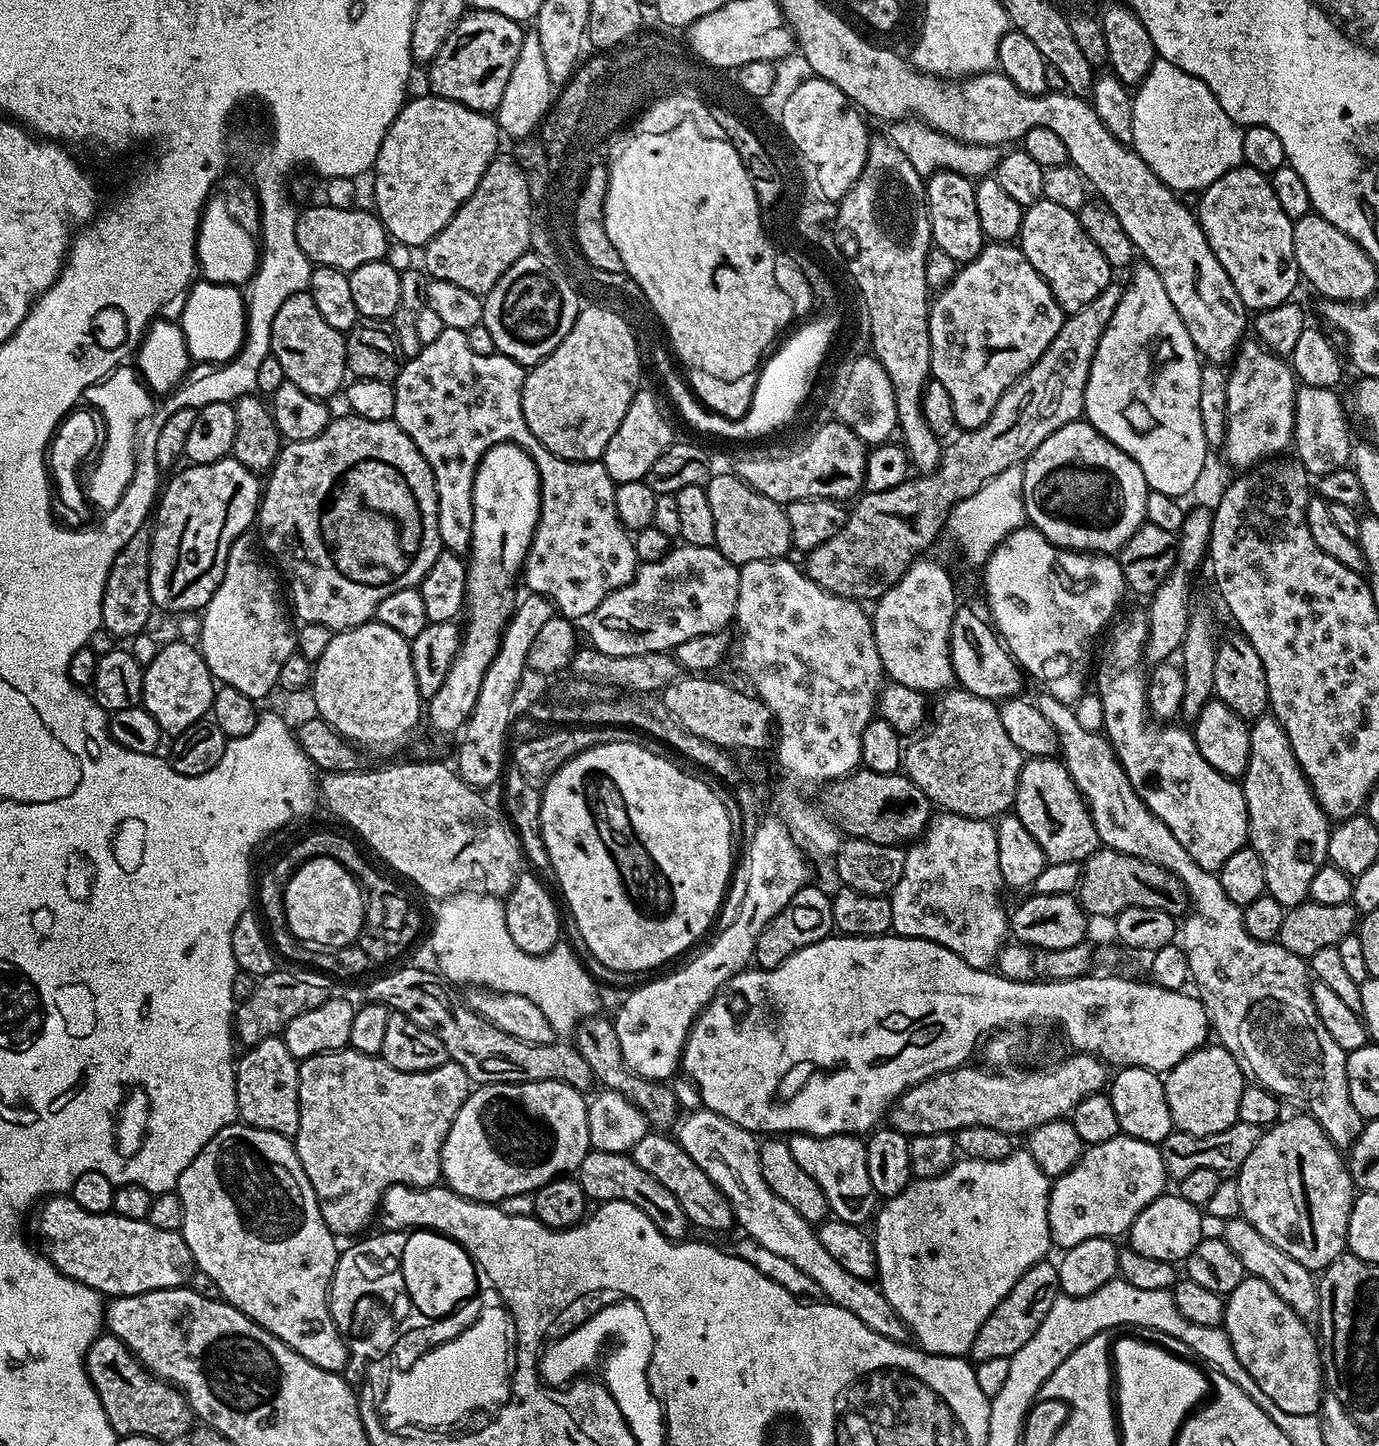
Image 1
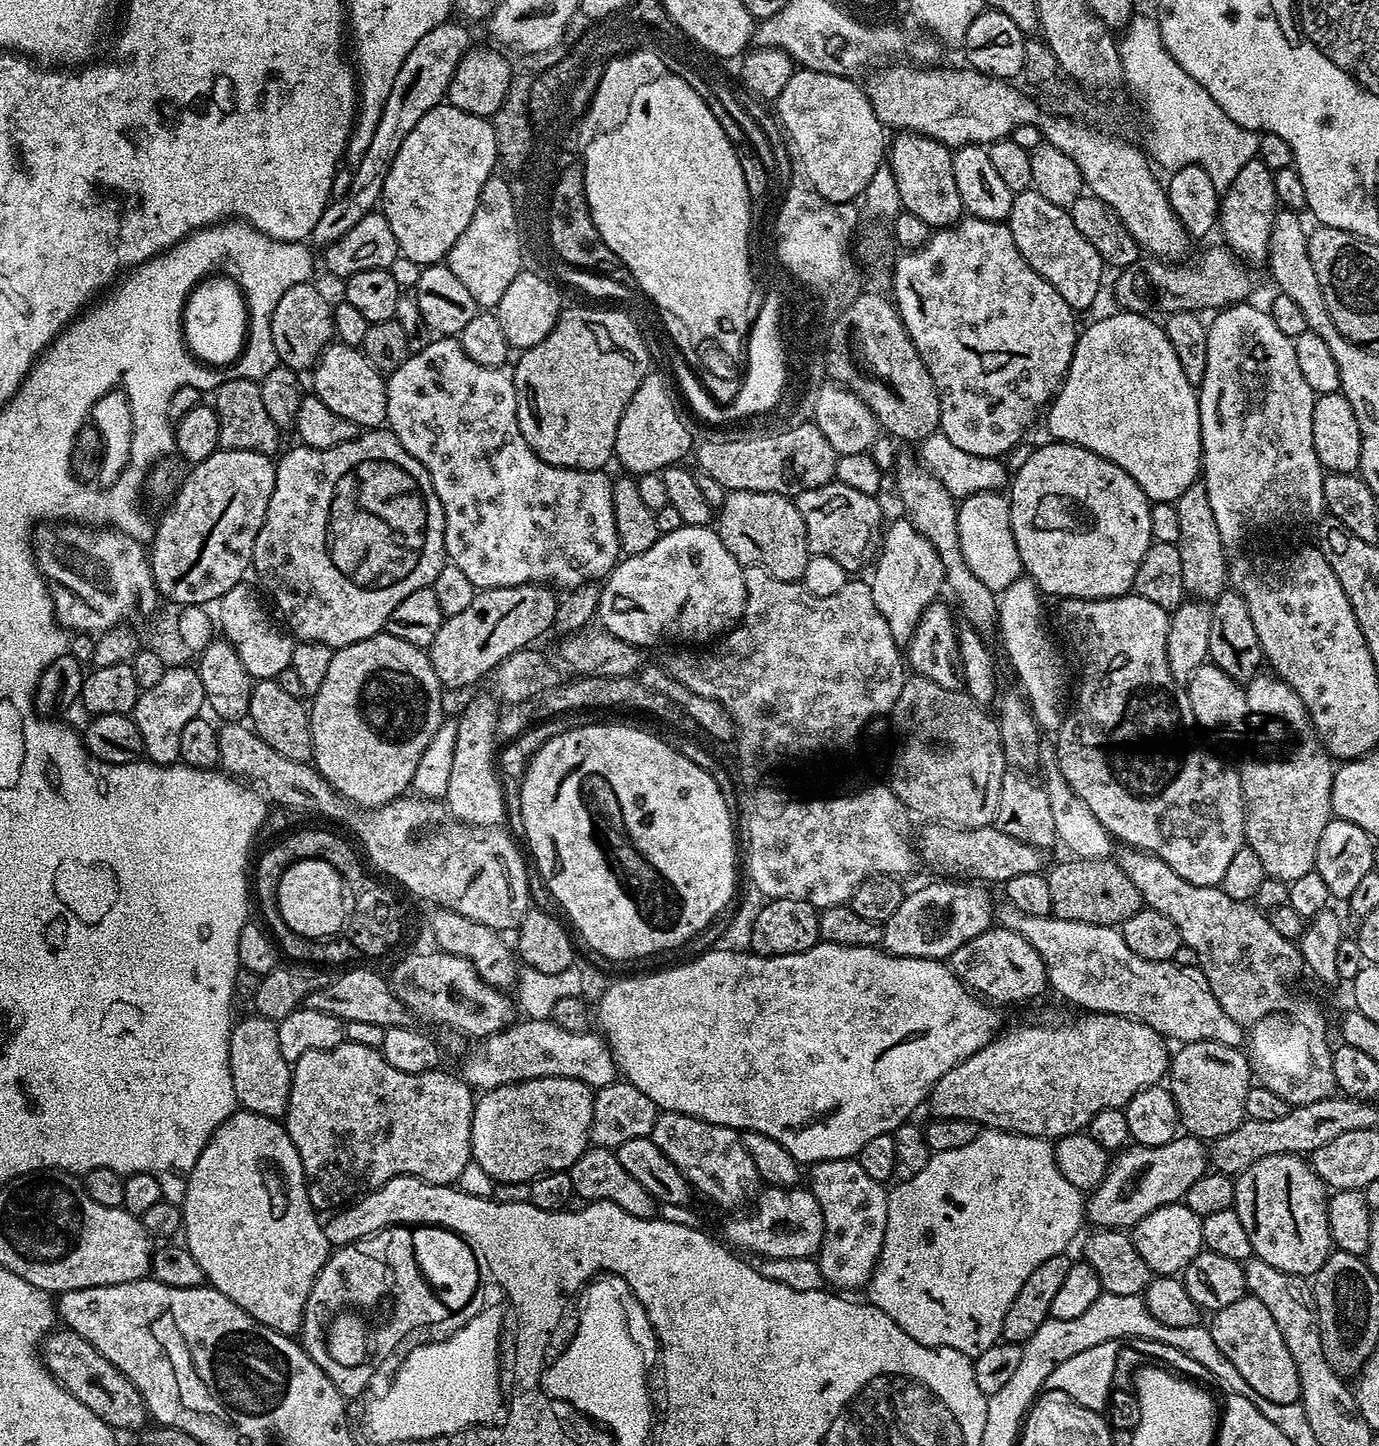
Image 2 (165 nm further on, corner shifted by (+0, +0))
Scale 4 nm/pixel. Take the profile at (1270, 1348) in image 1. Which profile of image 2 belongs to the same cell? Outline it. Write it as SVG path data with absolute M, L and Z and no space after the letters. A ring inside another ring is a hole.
M1246 1294L1238 1302L1230 1302L1230 1306L1215 1312L1211 1319L1214 1346L1222 1350L1230 1366L1234 1366L1234 1370L1246 1378L1246 1383L1254 1391L1262 1394L1262 1398L1270 1398L1270 1402L1295 1404L1299 1401L1298 1366L1294 1366L1290 1350L1286 1350L1278 1322L1274 1322L1270 1310L1266 1310L1258 1298Z

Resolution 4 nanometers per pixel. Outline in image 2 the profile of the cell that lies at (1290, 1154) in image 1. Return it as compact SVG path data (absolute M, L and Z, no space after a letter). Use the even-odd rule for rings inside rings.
M1295 1152L1286 1154L1270 1154L1270 1158L1262 1158L1254 1162L1244 1172L1235 1177L1236 1203L1234 1205L1238 1218L1242 1218L1242 1227L1246 1230L1246 1238L1250 1238L1250 1246L1255 1259L1270 1262L1278 1270L1286 1274L1294 1274L1311 1278L1326 1262L1329 1252L1333 1251L1332 1235L1328 1229L1328 1197L1329 1189L1320 1181L1311 1163L1303 1155Z

